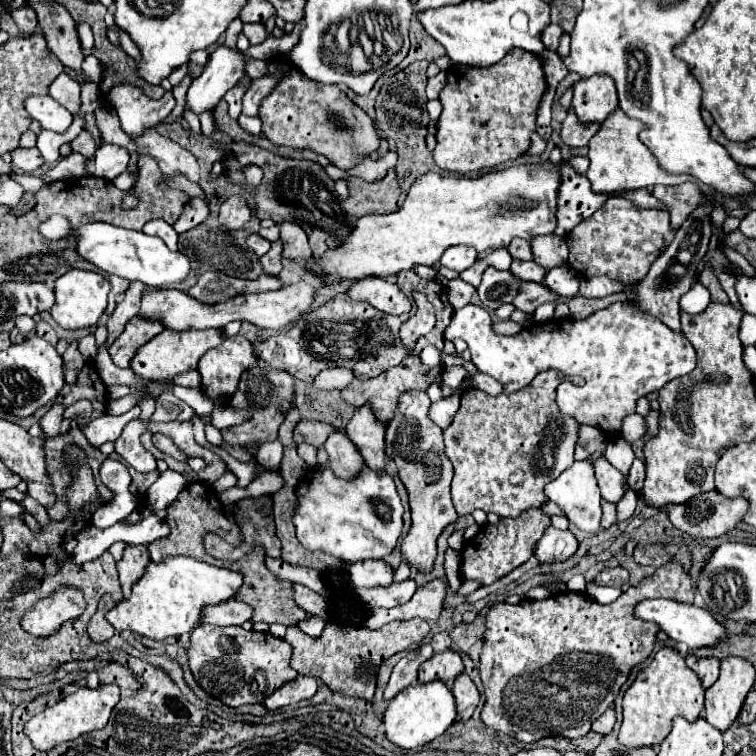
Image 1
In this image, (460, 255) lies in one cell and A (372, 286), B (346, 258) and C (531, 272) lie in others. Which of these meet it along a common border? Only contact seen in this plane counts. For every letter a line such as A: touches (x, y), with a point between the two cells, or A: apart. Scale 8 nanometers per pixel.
A: apart
B: touches (459, 244)
C: apart

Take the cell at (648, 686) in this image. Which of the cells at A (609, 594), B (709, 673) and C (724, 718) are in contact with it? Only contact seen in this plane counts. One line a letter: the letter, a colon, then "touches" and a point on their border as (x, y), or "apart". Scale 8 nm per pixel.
A: apart
B: touches (695, 673)
C: touches (703, 703)

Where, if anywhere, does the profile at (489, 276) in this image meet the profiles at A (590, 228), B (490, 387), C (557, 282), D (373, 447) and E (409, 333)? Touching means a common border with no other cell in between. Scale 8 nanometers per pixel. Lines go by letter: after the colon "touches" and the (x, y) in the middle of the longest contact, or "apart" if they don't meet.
A: apart
B: apart
C: apart
D: apart
E: apart

